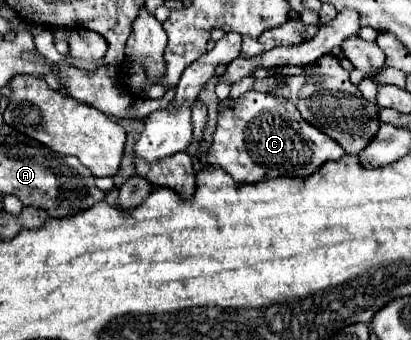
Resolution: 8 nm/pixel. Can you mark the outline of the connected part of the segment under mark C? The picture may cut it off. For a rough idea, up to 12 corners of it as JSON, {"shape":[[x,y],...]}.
{"shape":[[290,100],[218,112],[208,162],[238,184],[306,178],[340,144]]}

